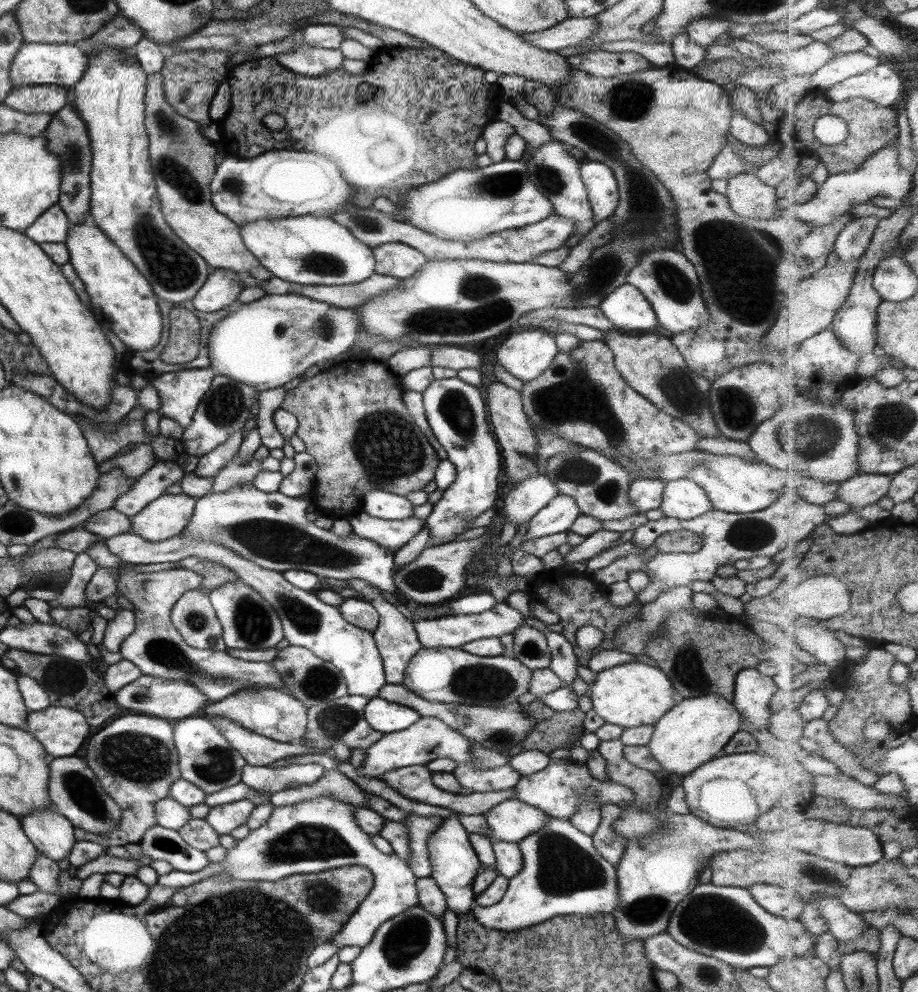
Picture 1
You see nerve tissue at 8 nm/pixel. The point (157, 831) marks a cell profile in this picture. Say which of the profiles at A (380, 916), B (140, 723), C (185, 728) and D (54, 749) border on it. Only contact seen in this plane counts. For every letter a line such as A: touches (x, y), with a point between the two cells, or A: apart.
A: touches (190, 871)
B: touches (144, 831)
C: apart
D: apart

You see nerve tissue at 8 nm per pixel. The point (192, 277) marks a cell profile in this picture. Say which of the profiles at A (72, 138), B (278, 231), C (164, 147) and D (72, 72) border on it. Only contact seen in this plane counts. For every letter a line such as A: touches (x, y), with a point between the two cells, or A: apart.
A: touches (89, 148)
B: apart
C: touches (156, 189)
D: touches (82, 73)

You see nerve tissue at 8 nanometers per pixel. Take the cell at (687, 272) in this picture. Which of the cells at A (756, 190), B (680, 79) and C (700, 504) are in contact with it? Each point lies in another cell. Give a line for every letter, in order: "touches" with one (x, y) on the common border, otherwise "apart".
A: apart
B: touches (700, 297)
C: apart

